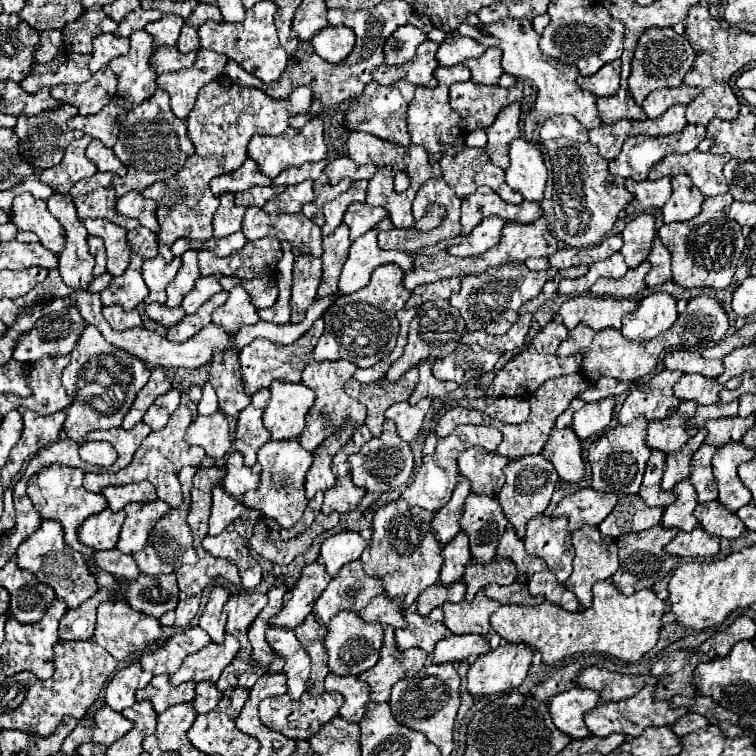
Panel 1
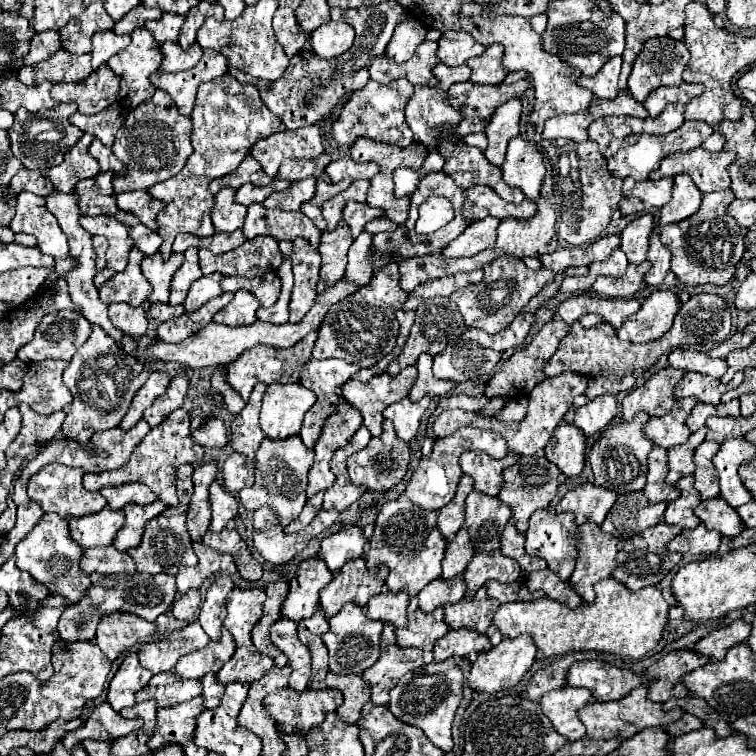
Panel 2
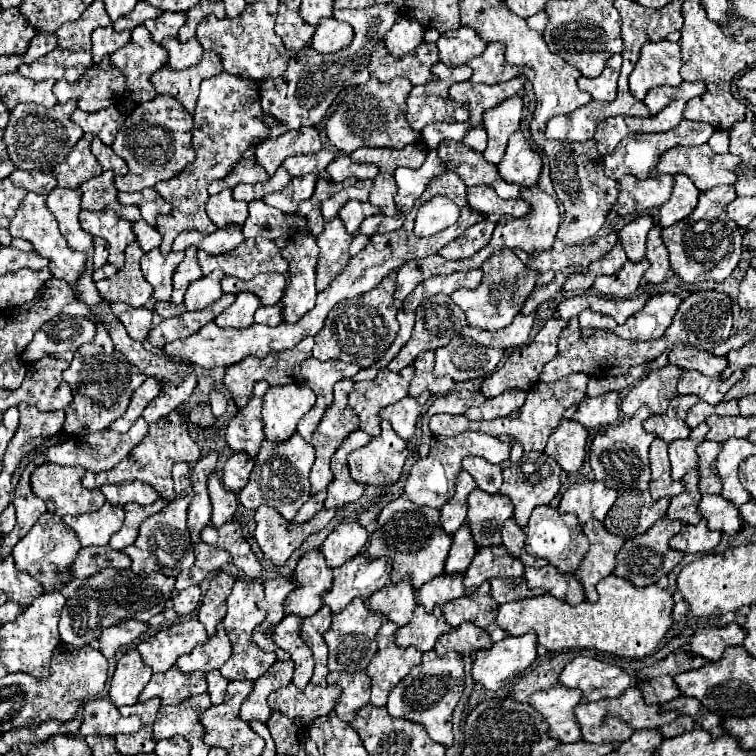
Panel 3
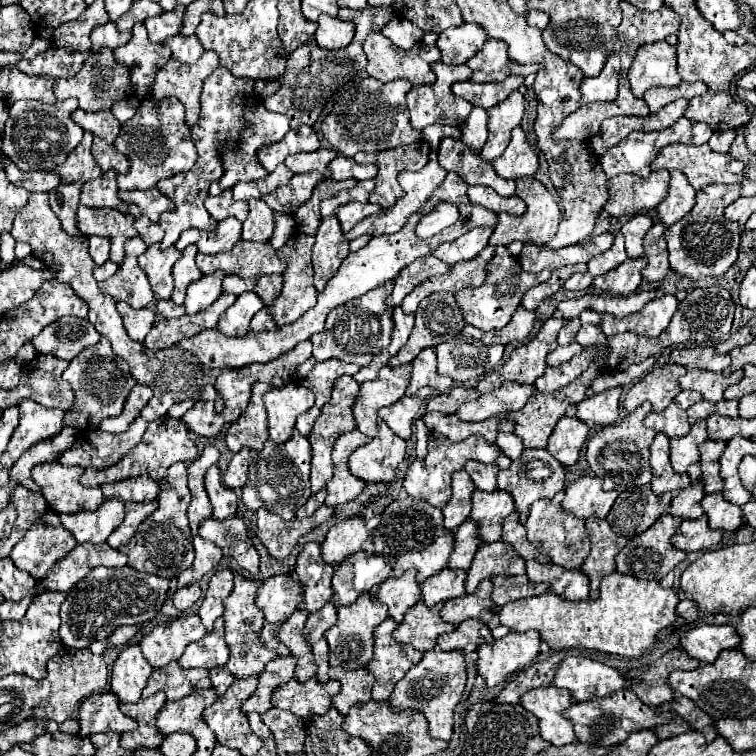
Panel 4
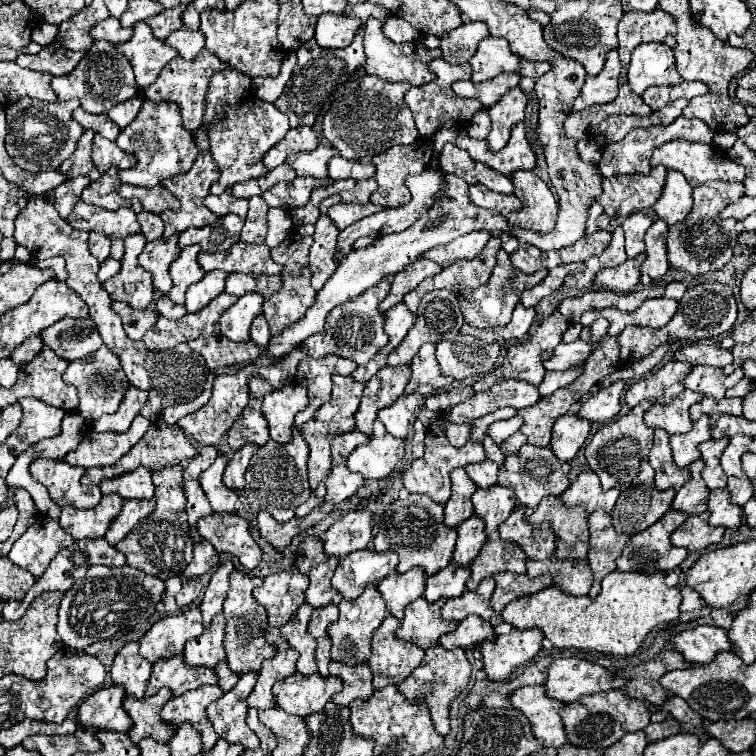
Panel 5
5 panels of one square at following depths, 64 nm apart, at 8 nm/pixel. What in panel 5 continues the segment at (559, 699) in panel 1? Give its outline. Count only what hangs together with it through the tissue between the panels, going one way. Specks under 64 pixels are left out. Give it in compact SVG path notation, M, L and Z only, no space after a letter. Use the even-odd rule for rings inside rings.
M522 686L510 694L510 704L520 710L532 728L532 736L542 740L544 746L562 746L564 726L560 726L560 708L564 702L556 702L544 694L542 686Z

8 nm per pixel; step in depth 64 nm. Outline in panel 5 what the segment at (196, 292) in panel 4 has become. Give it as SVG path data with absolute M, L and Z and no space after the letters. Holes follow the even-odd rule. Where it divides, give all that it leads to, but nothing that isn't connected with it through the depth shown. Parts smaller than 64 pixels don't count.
M210 270L206 272L206 276L192 284L186 292L186 310L188 312L198 312L202 310L212 298L216 298L222 290L224 290L224 282L226 282L226 272L222 270Z

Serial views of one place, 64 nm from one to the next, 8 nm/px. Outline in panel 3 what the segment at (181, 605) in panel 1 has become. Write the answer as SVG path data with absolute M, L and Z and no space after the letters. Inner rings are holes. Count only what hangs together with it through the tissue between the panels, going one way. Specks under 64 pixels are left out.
M198 586L180 590L178 594L172 596L172 604L174 604L174 610L178 616L192 614L198 608L198 602L200 602L200 588Z

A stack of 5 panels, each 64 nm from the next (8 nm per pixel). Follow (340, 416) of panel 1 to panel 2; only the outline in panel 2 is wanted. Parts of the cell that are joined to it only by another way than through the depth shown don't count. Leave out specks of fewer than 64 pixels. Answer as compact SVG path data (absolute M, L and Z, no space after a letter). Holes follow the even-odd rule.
M312 358L302 366L300 384L310 388L318 398L316 404L306 412L300 430L300 438L308 448L312 448L316 444L316 438L320 438L324 418L336 412L336 402L338 402L336 386L342 386L358 370L360 368L336 358L328 358L328 360Z

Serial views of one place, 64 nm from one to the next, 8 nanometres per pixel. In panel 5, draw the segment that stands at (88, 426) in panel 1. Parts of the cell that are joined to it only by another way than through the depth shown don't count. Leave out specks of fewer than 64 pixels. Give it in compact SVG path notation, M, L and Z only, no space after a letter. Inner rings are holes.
M102 346L96 354L90 354L88 358L80 358L80 360L70 362L70 366L64 372L64 382L76 386L78 398L80 398L78 410L86 418L86 424L92 424L102 414L116 412L126 388L130 386L124 370L122 370L120 358L112 350L108 350L106 346Z

